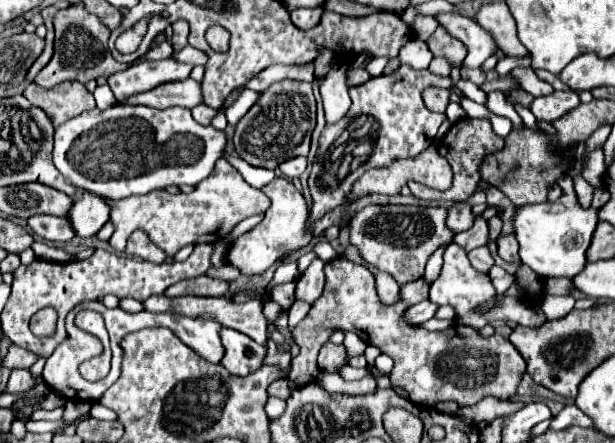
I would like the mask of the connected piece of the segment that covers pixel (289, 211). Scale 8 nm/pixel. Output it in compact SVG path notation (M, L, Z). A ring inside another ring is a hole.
M273 179L261 191L271 199L271 205L265 211L263 221L255 229L237 237L227 247L227 253L225 253L225 261L237 267L243 277L255 277L265 273L281 255L295 251L299 247L305 247L311 241L311 233L305 233L305 221L309 215L307 203L305 203L305 197L295 189L295 185L289 179Z

